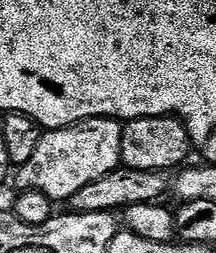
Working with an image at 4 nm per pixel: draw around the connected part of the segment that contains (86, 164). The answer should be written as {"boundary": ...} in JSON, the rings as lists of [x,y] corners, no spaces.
{"boundary":[[[88,119],[72,127],[50,129],[43,134],[32,161],[17,168],[19,192],[39,191],[55,201],[69,201],[84,185],[100,181],[122,161],[120,141],[123,124],[116,119]]]}

